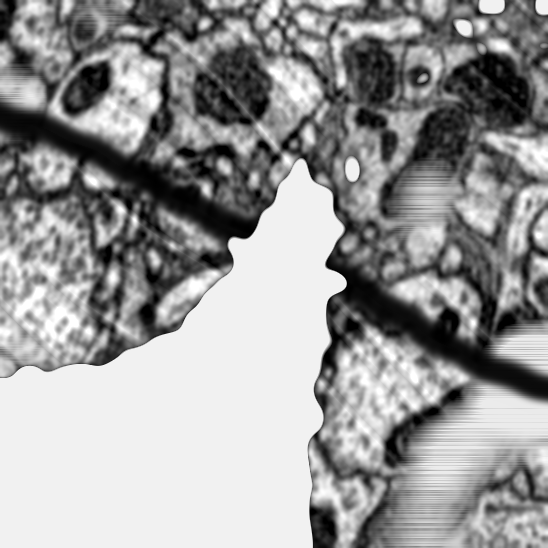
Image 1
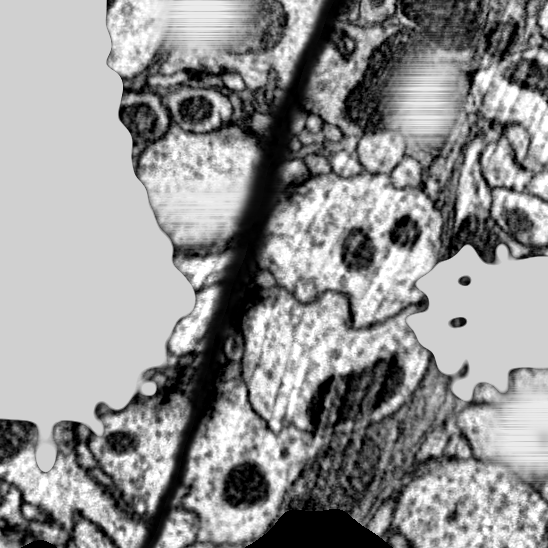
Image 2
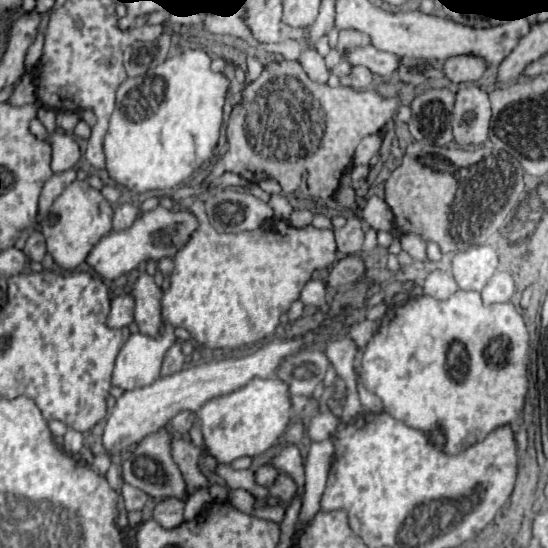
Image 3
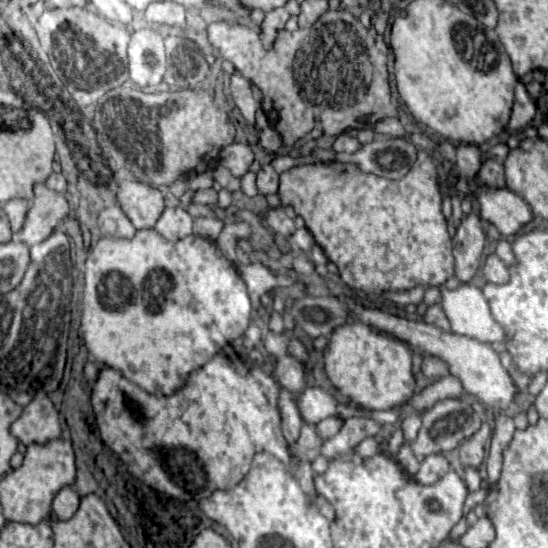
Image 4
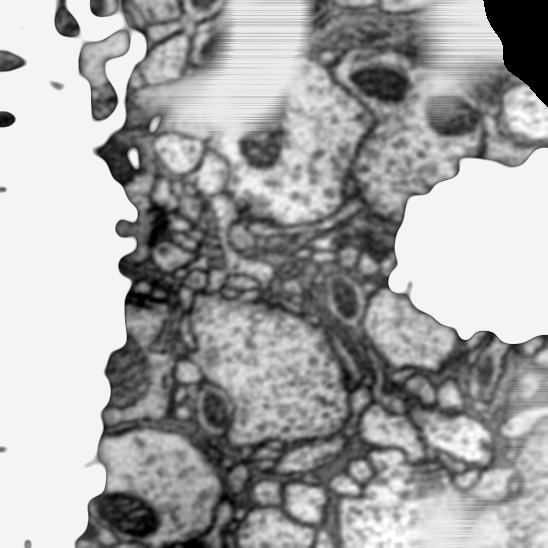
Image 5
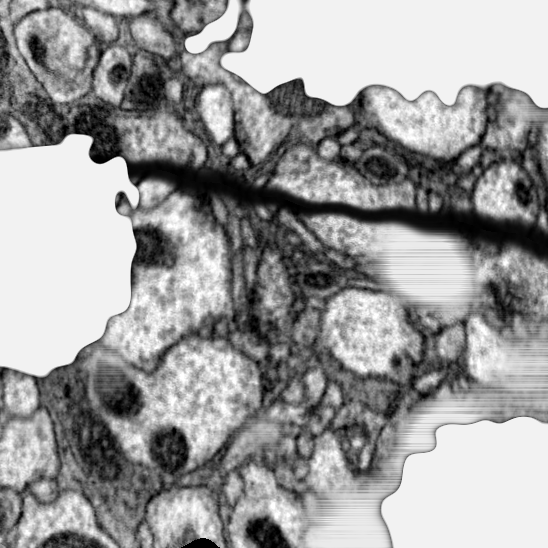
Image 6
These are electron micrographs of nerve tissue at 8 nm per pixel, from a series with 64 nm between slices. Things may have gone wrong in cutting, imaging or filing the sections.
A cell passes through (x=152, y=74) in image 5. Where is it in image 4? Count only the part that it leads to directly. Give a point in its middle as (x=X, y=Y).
(x=48, y=208)

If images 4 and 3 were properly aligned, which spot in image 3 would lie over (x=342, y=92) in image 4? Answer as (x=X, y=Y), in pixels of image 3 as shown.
(x=277, y=146)

